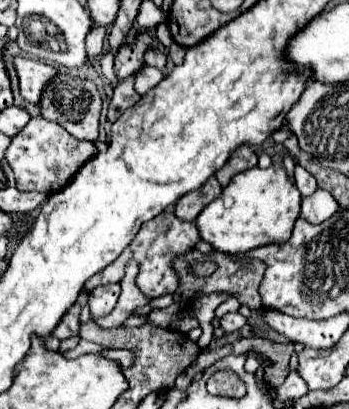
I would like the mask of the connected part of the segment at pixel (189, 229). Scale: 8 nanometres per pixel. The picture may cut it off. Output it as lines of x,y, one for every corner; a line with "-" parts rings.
162,212
156,218
144,222
144,226
140,228
140,232
136,234
134,242
122,252
122,258
116,258
110,266
106,266
106,270
94,274
94,278
90,278
84,284
84,290
92,290
100,284
112,284
112,282
120,282
124,278
124,268
130,260
138,262
138,276
136,276
136,286
140,288
142,294
150,296
150,298
158,298
164,294
174,294
178,290
180,278
174,270
174,260
182,254
196,248
196,244
200,242
200,234
195,222
187,222
180,220
174,216
174,212

